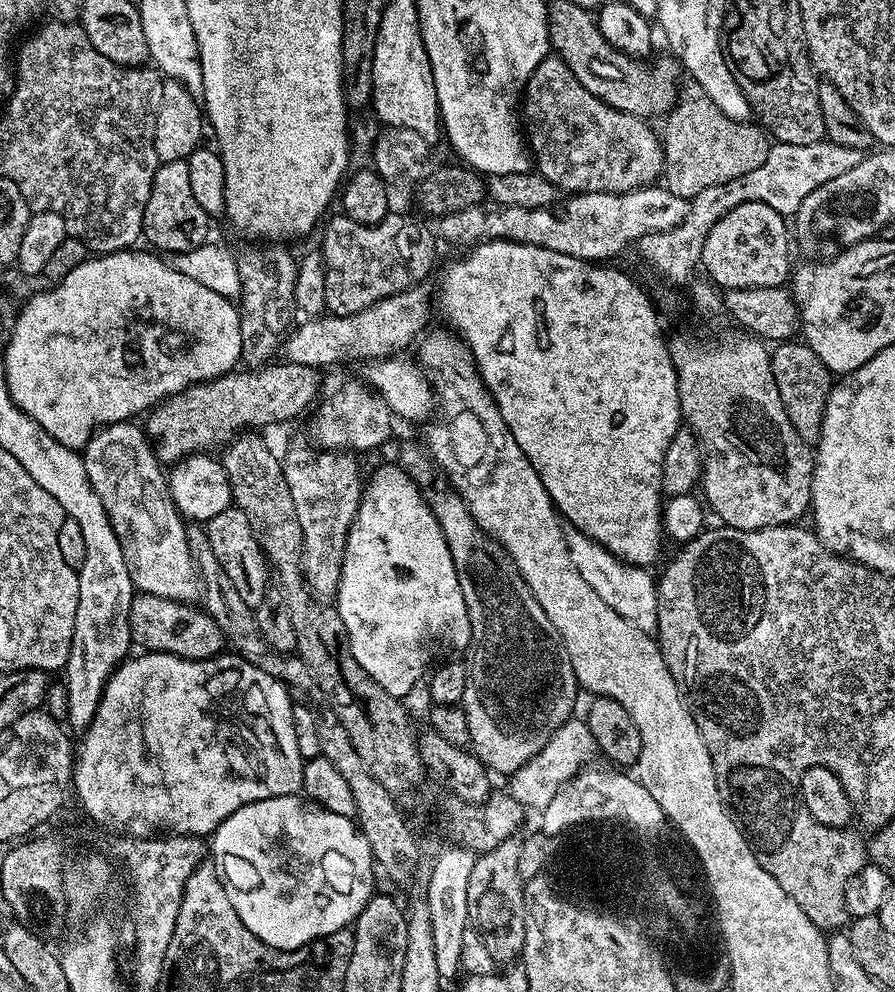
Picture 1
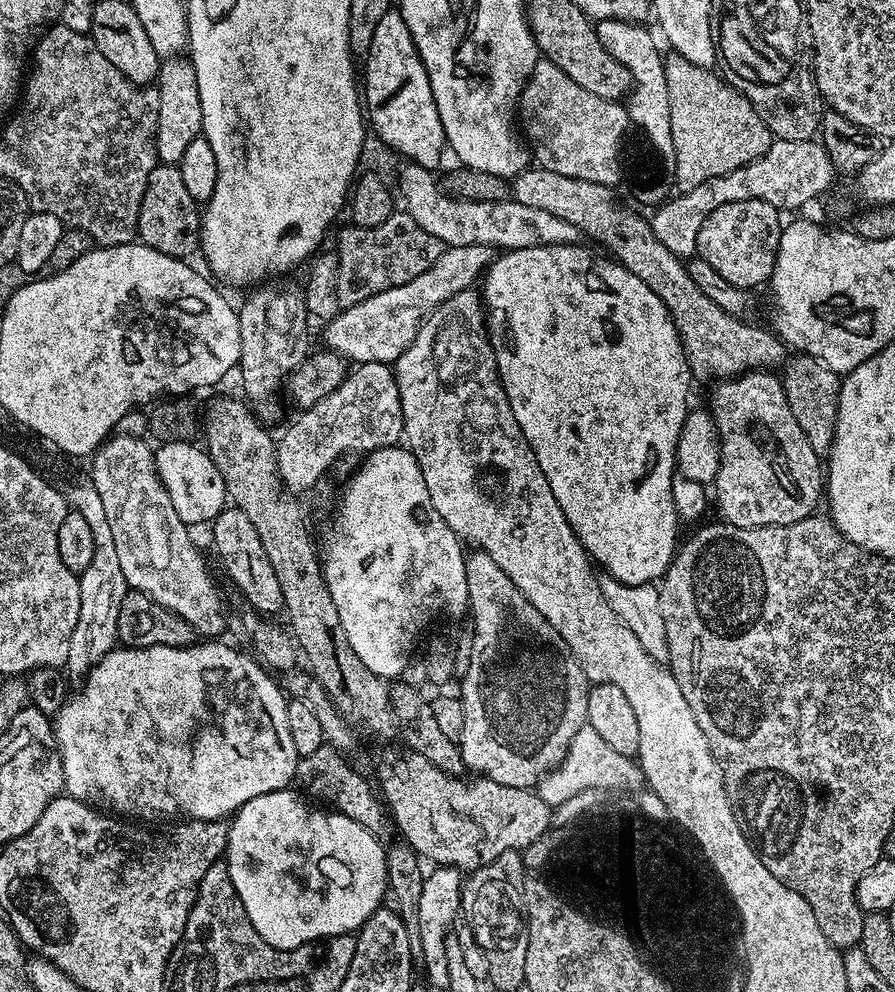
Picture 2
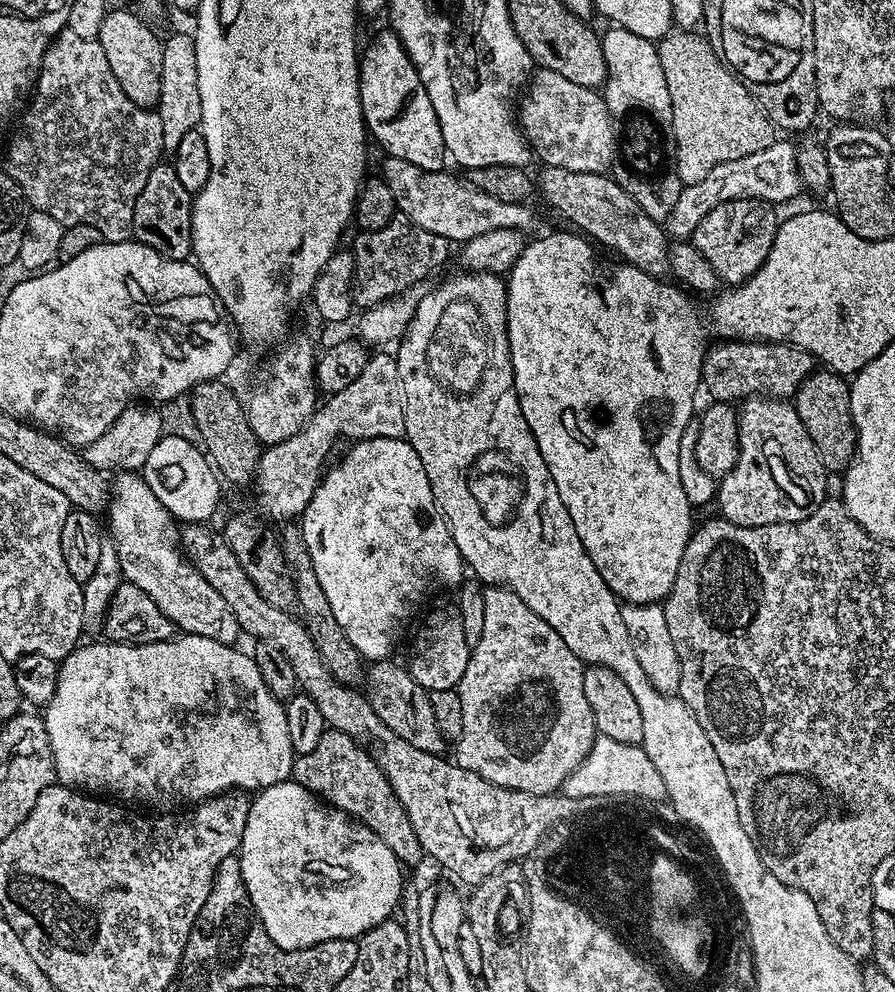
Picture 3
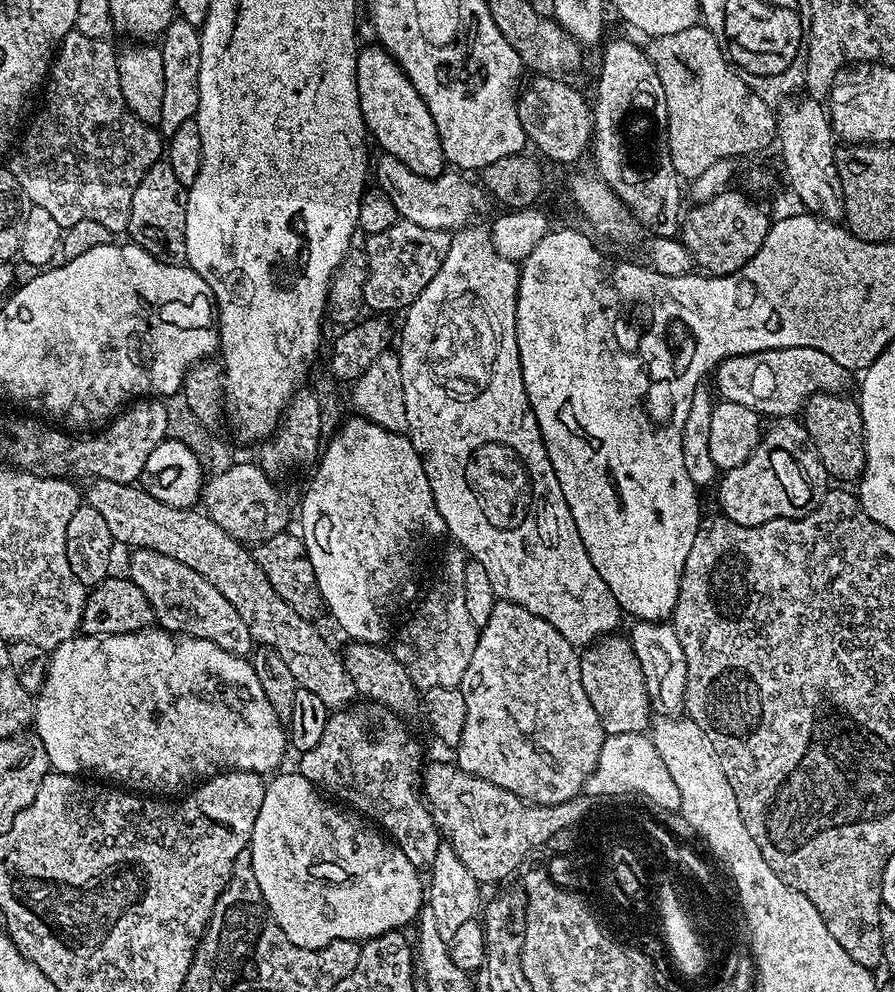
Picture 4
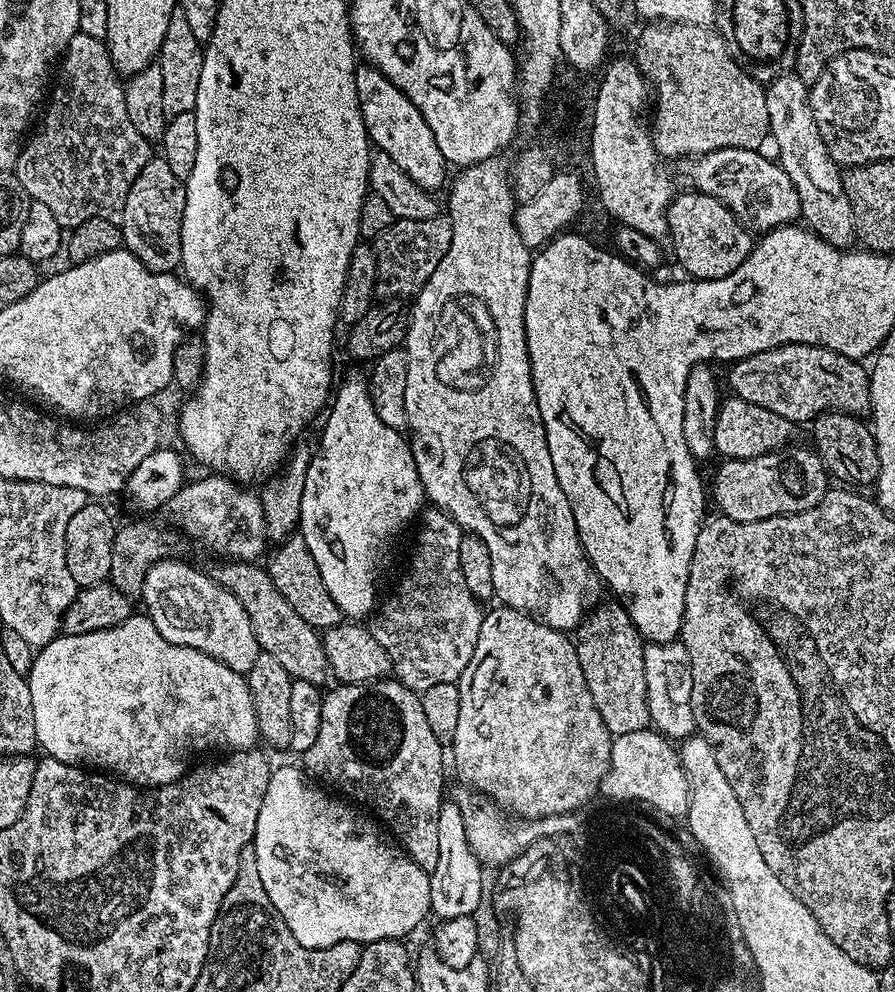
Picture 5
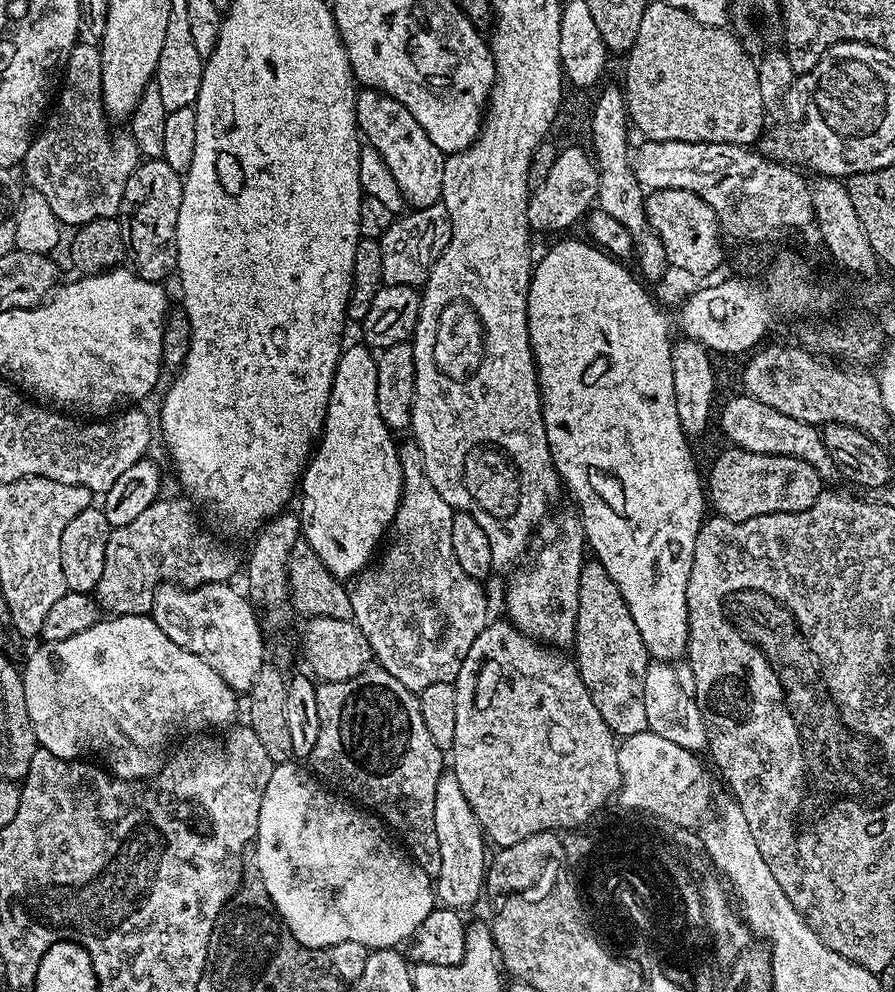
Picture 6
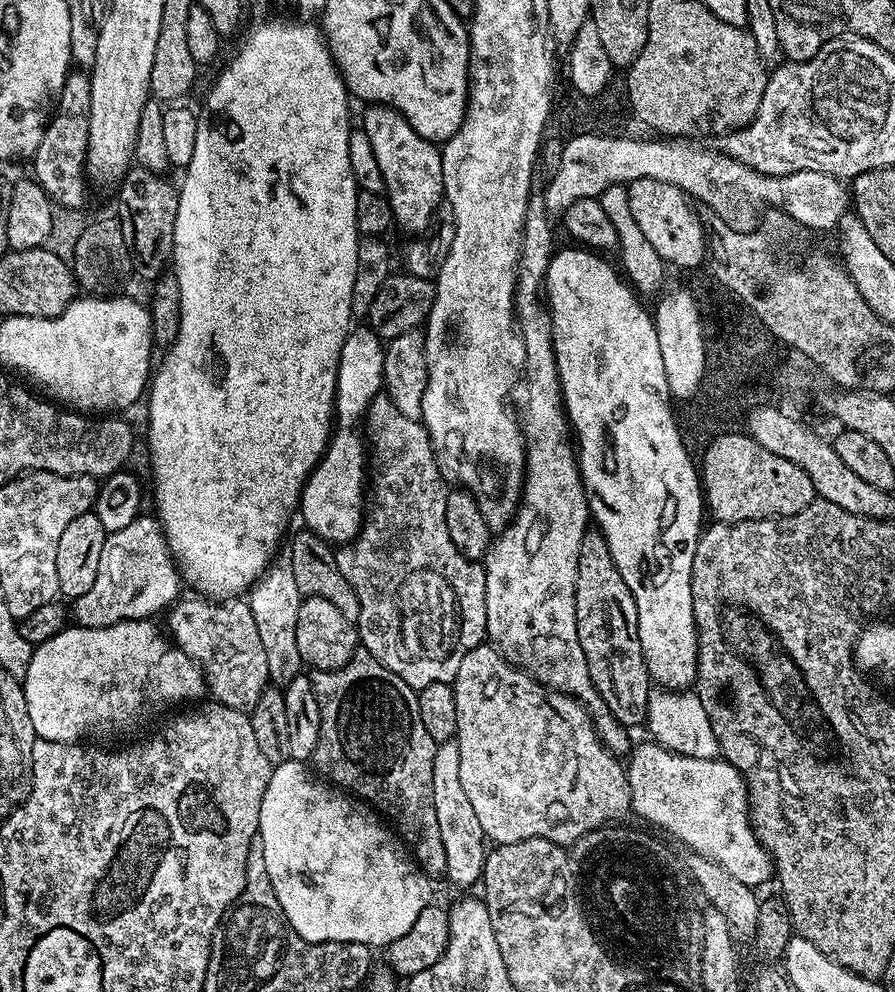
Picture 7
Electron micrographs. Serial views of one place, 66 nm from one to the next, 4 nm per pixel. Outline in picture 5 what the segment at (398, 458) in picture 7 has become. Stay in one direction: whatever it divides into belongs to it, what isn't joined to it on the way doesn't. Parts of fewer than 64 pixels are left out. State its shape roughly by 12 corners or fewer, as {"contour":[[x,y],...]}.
{"contour":[[435,506],[370,623],[417,694],[459,681],[484,621]]}

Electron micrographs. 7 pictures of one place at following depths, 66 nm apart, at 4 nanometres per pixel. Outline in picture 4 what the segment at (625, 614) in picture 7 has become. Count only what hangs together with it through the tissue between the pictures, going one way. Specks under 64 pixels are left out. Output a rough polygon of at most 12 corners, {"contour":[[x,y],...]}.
{"contour":[[631,639],[580,652],[582,687],[607,735],[654,719]]}

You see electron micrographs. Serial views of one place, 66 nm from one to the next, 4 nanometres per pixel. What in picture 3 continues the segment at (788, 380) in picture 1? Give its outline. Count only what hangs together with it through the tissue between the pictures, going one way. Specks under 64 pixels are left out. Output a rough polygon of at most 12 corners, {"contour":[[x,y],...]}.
{"contour":[[813,370],[794,407],[818,458],[843,473],[856,454],[849,381]]}

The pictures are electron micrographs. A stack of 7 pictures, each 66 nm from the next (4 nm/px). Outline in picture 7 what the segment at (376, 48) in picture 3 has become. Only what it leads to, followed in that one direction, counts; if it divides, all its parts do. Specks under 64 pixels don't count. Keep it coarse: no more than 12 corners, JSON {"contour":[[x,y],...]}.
{"contour":[[393,108],[363,110],[395,227],[427,233],[440,148]]}

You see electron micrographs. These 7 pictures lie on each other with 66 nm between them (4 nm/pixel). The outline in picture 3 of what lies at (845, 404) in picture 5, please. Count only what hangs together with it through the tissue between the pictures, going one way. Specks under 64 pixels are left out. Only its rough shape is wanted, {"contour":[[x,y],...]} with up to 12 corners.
{"contour":[[713,343],[703,391],[716,402],[792,398],[814,370],[793,344]]}

